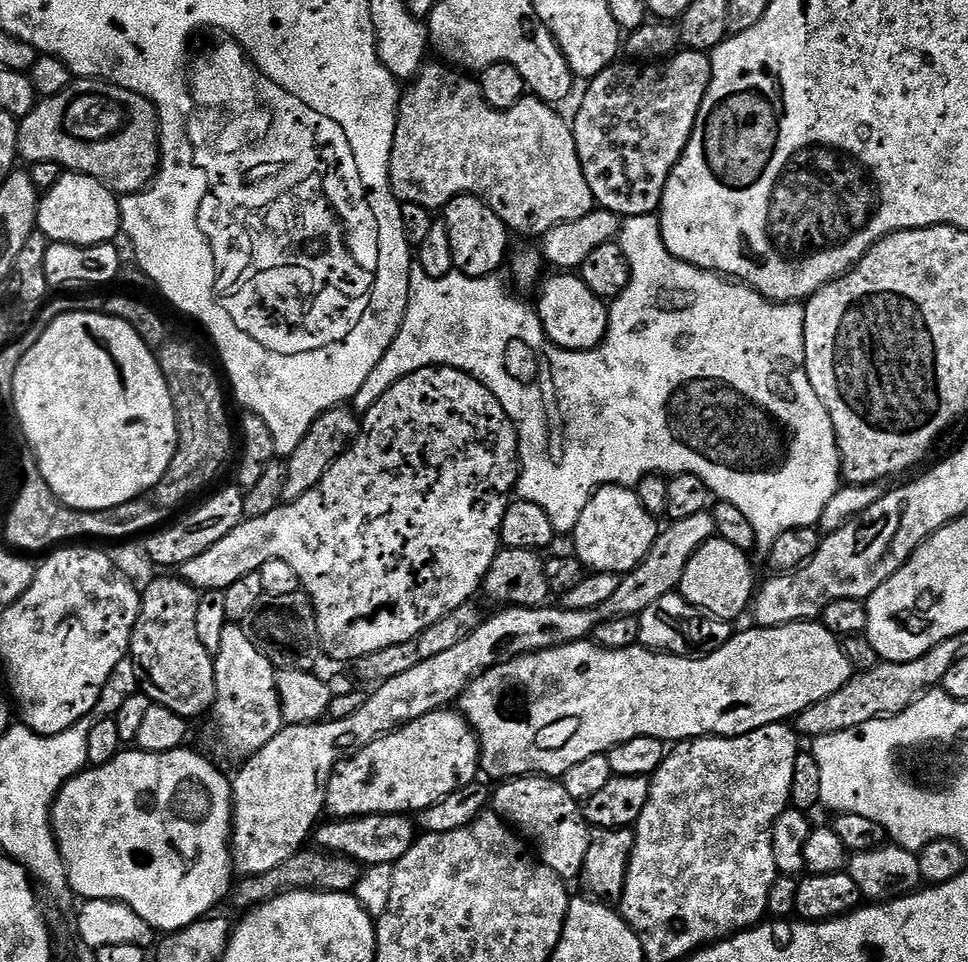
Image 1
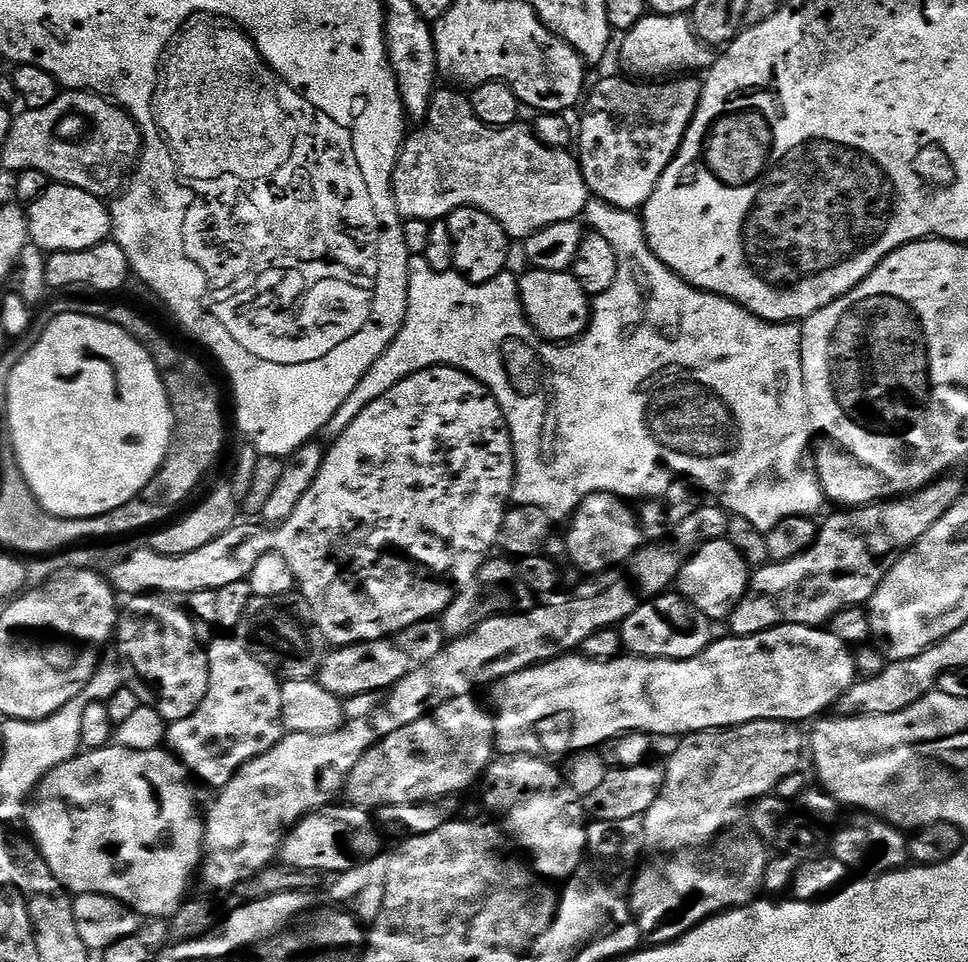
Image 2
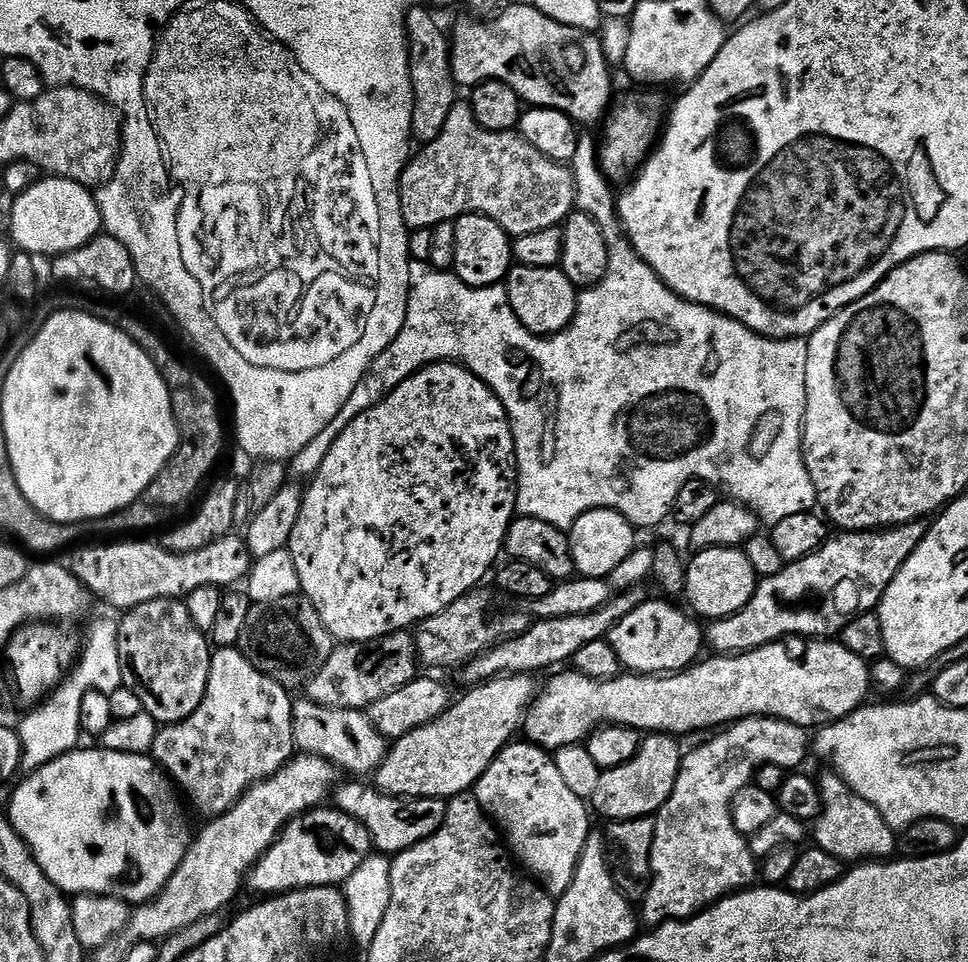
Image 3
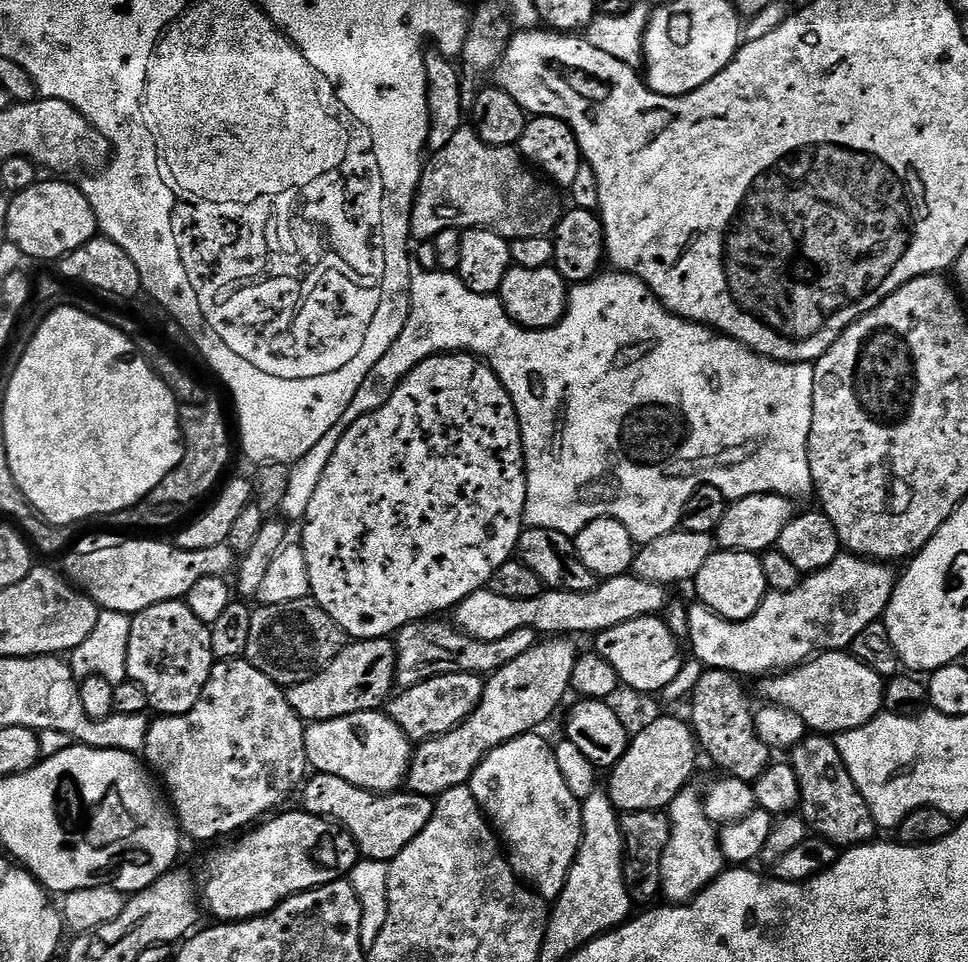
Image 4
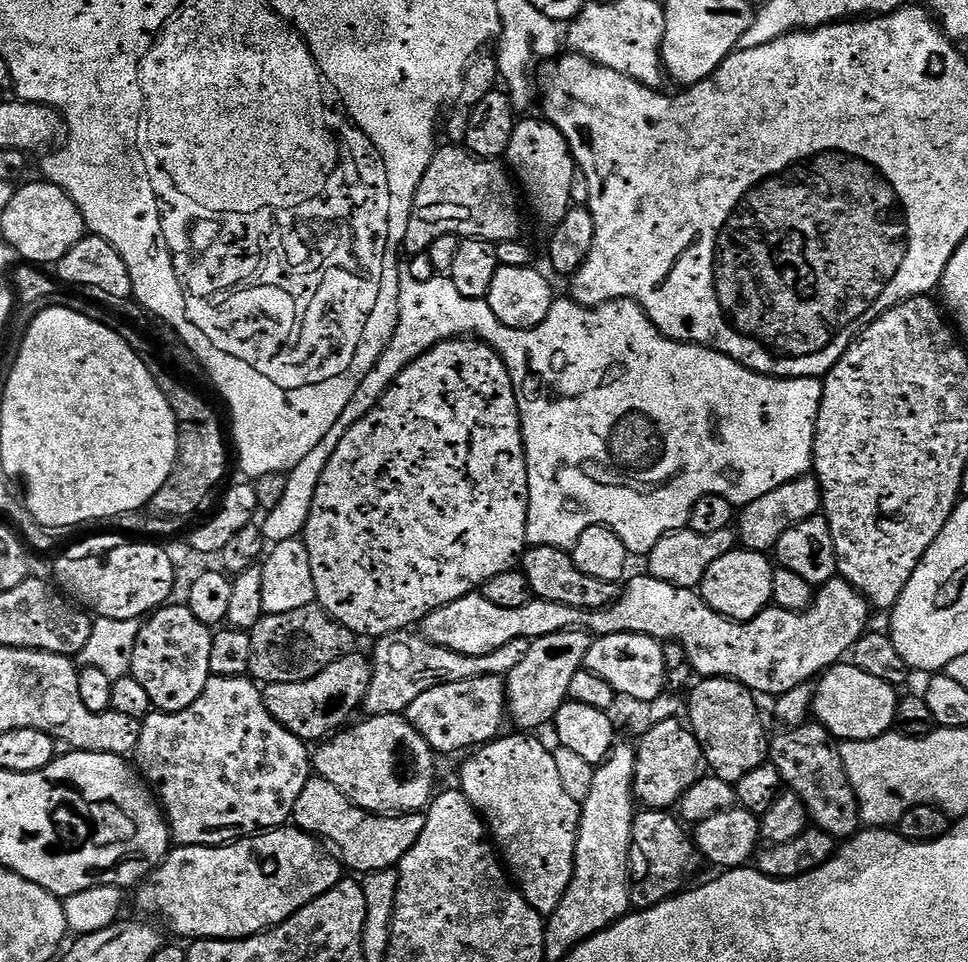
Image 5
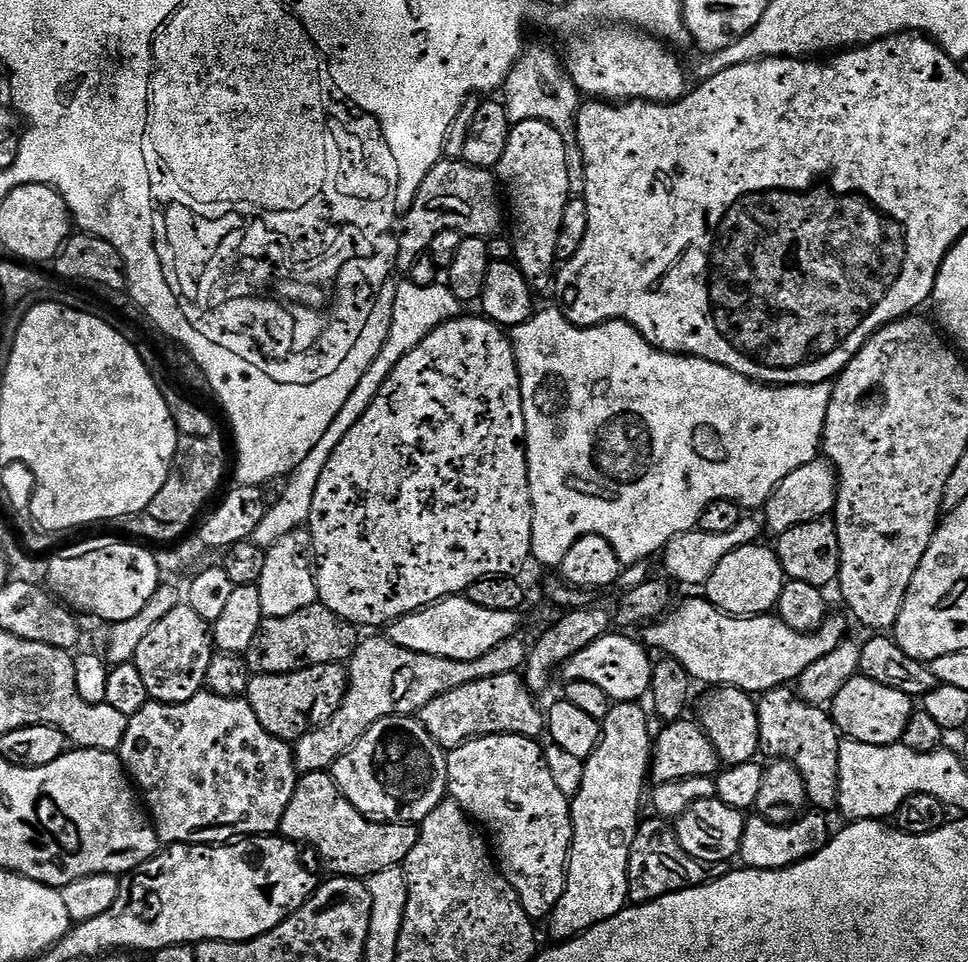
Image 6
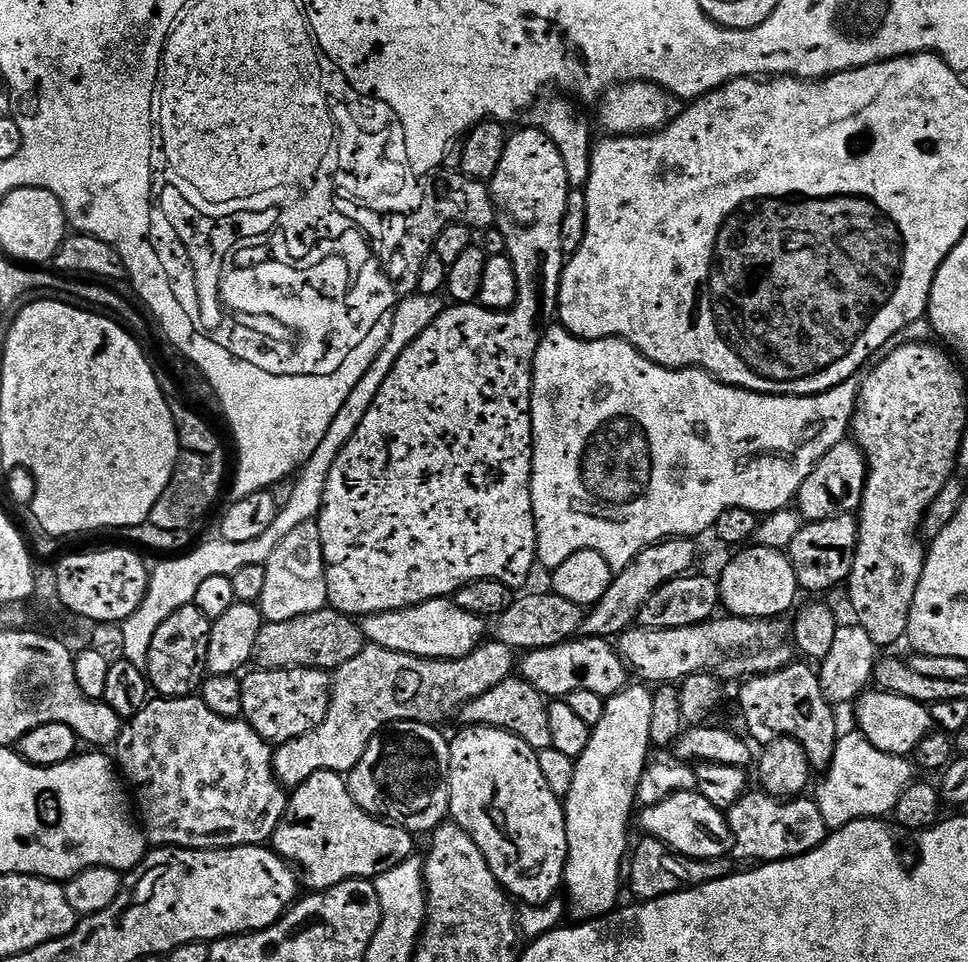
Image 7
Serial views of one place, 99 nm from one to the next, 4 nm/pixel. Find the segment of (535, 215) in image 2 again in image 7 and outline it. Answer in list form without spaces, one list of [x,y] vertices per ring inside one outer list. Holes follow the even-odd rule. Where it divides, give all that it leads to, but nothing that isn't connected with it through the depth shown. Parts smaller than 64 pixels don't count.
[[[456,170],[444,174],[448,176],[442,175],[431,181],[418,212],[408,217],[388,216],[383,225],[376,229],[377,241],[390,248],[384,269],[395,286],[397,297],[403,298],[417,291],[425,258],[433,253],[438,235],[447,226],[465,224],[473,230],[485,230],[496,223],[496,208],[492,205],[492,194],[487,183],[472,180]]]

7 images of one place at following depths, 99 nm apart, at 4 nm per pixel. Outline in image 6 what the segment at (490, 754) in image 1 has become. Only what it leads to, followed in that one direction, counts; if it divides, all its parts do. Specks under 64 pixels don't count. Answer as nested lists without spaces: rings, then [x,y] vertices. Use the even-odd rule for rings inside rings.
[[[857,675],[838,692],[830,705],[830,715],[841,737],[857,740],[870,746],[899,744],[914,711],[913,697],[902,690],[890,690],[870,678]]]

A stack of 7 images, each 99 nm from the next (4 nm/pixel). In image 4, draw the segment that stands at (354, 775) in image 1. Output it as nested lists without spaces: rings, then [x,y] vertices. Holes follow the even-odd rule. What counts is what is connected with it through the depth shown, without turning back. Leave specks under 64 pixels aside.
[[[568,638],[541,640],[541,644],[497,667],[487,677],[481,700],[457,728],[415,745],[408,767],[407,791],[438,798],[454,786],[468,784],[474,770],[493,750],[514,738],[535,733],[539,724],[555,714],[564,695],[569,695],[578,649]]]

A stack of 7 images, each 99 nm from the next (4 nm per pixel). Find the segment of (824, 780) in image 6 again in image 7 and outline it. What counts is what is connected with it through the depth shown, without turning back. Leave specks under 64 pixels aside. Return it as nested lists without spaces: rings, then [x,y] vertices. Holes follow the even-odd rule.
[[[793,662],[777,672],[765,672],[745,679],[740,686],[740,708],[744,711],[747,735],[753,741],[756,739],[757,745],[769,744],[783,736],[797,740],[802,750],[806,750],[813,769],[820,774],[827,772],[836,753],[838,731],[836,716],[832,713],[835,712],[833,705],[822,694],[815,667],[804,662]]]

